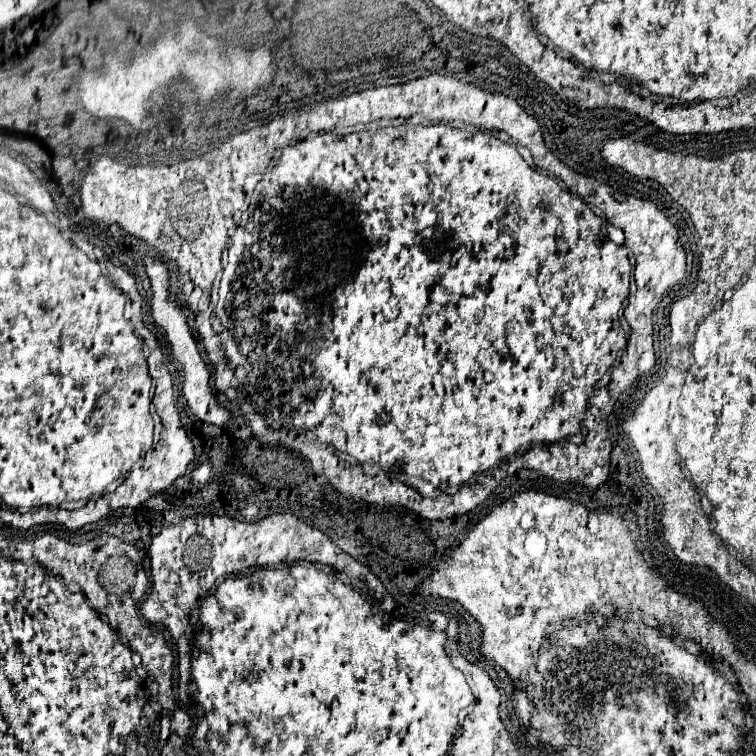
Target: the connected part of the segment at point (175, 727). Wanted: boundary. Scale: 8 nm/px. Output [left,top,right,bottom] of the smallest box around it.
[170,706,192,734]

